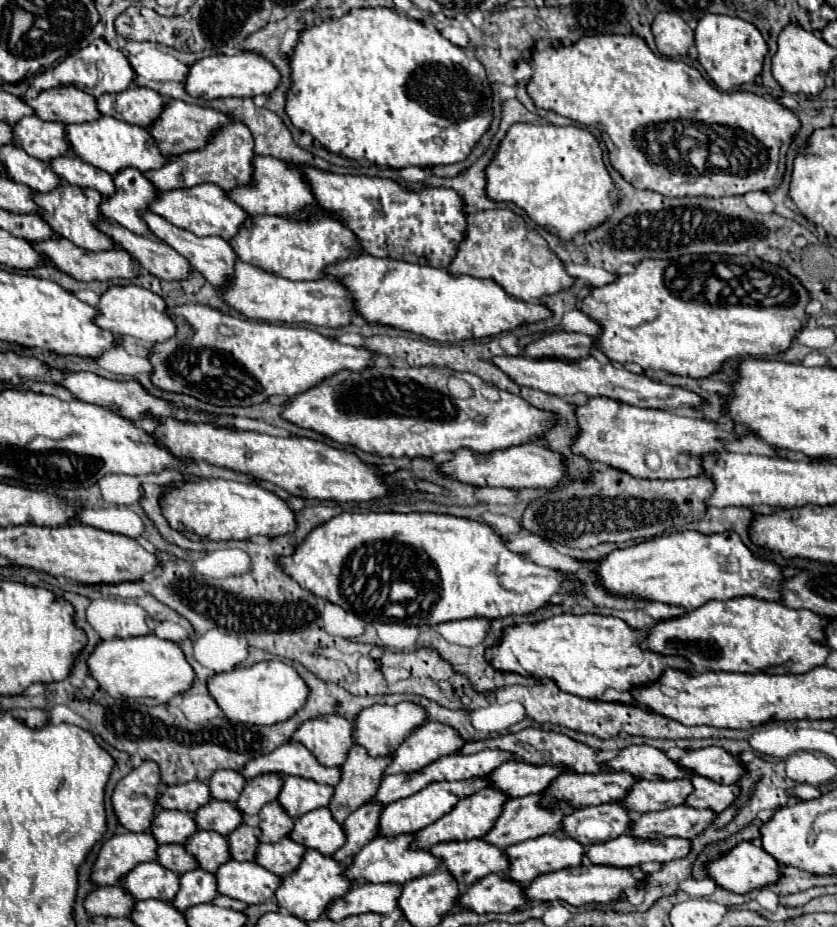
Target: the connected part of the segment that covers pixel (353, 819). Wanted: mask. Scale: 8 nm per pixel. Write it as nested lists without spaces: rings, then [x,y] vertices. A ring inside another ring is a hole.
[[[368,801],[360,809],[348,815],[344,821],[344,831],[346,831],[346,843],[334,853],[334,857],[342,863],[352,863],[354,855],[370,843],[370,839],[378,837],[380,833],[380,815],[382,815],[382,803]]]

